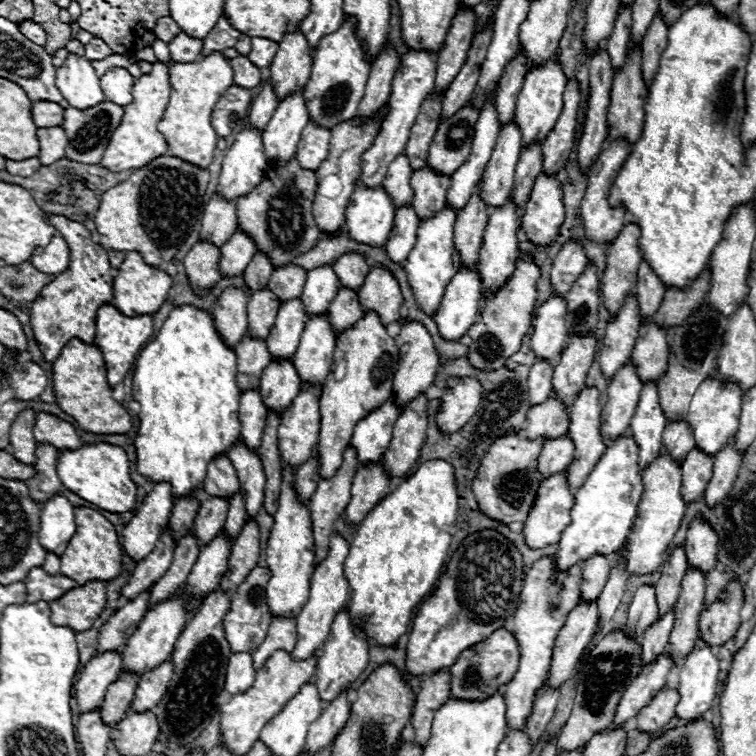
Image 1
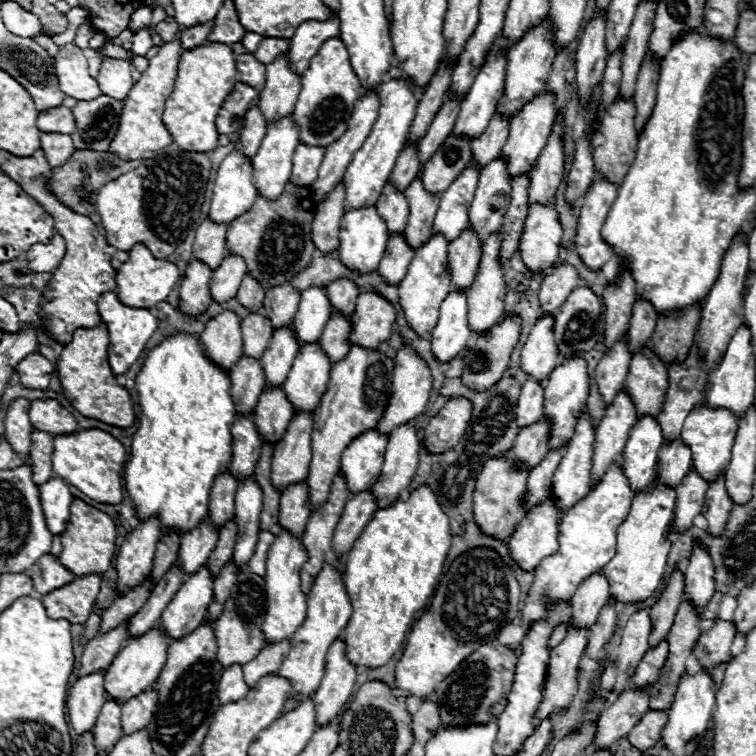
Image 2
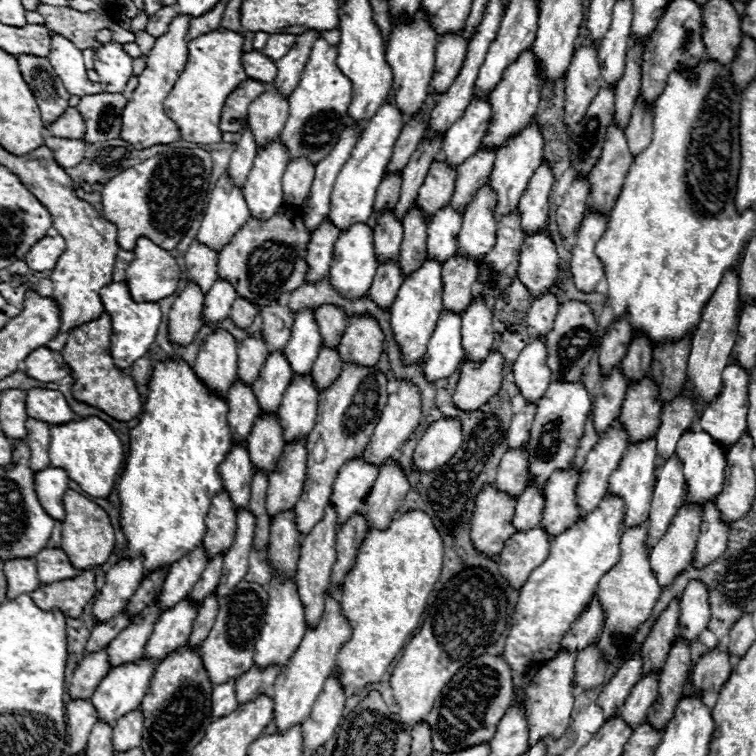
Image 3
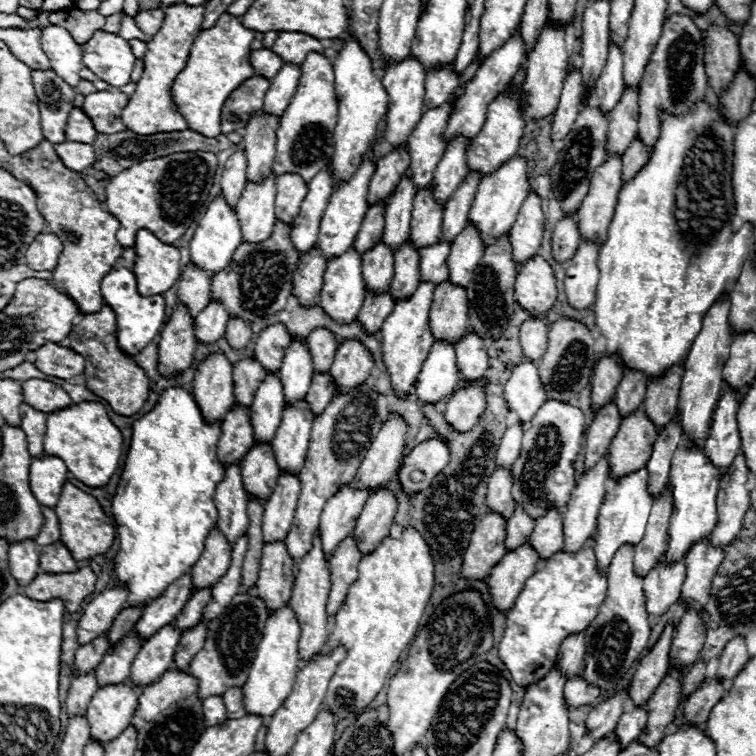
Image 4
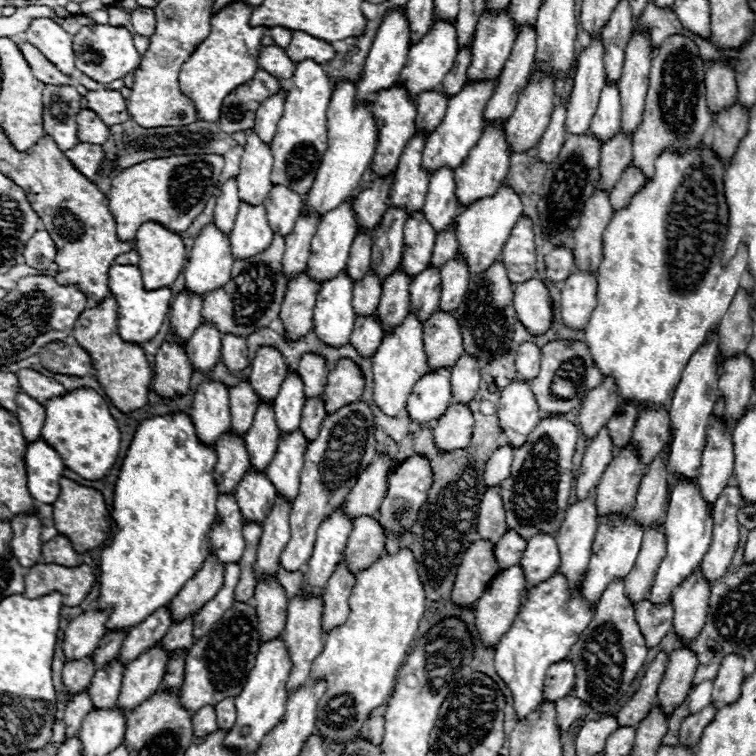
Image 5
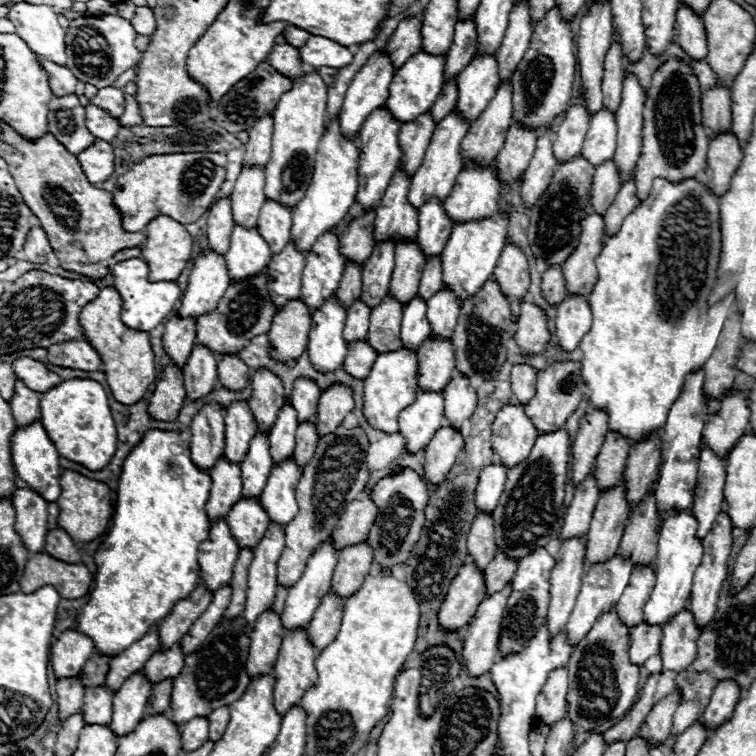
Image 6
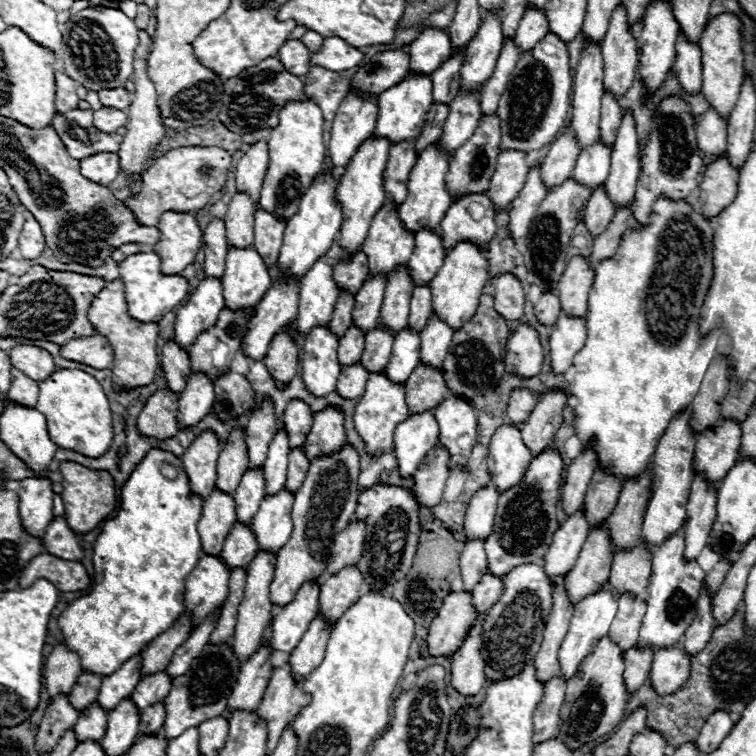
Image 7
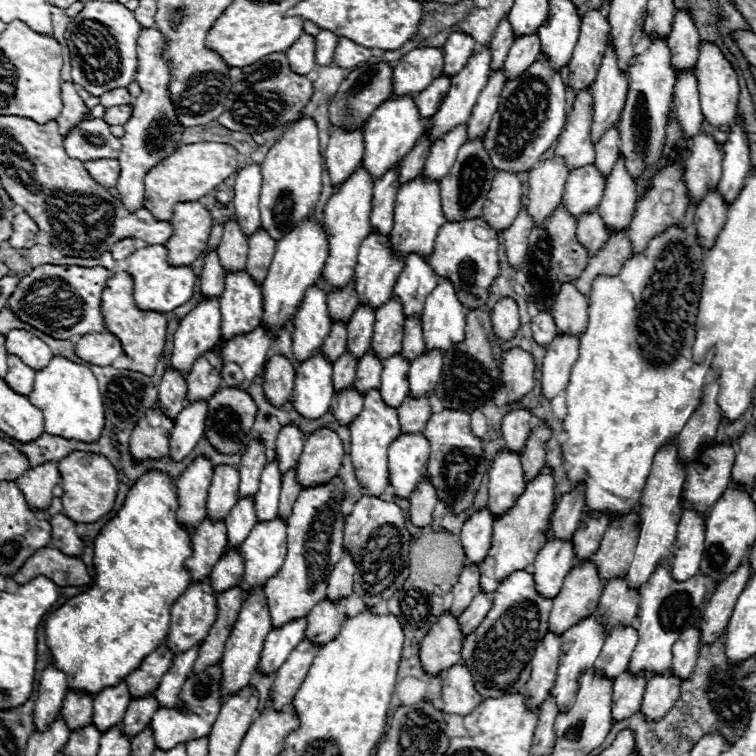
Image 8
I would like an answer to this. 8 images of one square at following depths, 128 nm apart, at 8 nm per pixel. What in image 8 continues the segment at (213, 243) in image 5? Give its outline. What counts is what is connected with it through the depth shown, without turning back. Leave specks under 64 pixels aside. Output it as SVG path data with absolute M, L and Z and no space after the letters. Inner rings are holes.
M202 298L182 320L174 332L174 348L170 364L184 376L194 360L214 348L220 340L220 304L218 298Z

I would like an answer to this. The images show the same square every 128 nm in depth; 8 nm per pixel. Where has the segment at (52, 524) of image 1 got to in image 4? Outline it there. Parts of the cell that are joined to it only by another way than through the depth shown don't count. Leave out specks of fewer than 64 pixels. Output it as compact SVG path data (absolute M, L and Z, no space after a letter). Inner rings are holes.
M50 456L32 458L30 486L42 506L48 506L48 508L56 506L62 486L66 482L66 474L68 470L60 458L50 458Z

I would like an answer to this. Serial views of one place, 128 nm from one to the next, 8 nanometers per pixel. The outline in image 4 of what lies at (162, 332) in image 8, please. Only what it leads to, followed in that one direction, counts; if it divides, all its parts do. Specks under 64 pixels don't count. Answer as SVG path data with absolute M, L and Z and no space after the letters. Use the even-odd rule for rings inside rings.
M102 306L102 310L96 314L84 314L78 320L78 324L72 326L68 338L70 338L70 348L86 358L84 366L86 388L96 396L104 398L116 414L120 416L136 414L148 400L148 376L140 366L136 366L130 360L130 356L126 356L118 348L114 310L110 306Z

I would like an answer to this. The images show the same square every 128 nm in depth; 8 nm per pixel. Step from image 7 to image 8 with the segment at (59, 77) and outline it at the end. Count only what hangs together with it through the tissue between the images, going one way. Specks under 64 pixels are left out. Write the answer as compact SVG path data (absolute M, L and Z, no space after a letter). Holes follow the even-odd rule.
M62 82L62 112L58 114L56 122L58 122L58 128L62 132L62 136L66 132L70 132L80 120L84 120L90 110L86 108L86 104L80 100L76 88L72 82Z

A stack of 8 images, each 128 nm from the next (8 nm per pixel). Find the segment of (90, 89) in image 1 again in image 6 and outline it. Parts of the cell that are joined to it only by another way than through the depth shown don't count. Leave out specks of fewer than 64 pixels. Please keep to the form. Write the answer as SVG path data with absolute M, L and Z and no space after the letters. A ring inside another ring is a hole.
M22 2L10 8L8 18L14 22L16 34L24 38L30 50L66 66L66 30L58 24L58 14L50 6Z

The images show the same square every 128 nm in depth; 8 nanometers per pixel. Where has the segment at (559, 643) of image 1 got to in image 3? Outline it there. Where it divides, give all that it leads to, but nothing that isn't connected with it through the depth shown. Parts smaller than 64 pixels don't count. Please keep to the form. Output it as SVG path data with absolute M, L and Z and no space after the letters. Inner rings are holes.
M560 650L550 662L546 662L540 672L534 676L534 682L530 688L526 688L528 700L526 700L526 714L528 714L528 730L530 730L530 744L554 736L560 738L568 724L570 714L574 708L574 662L576 662L576 650Z

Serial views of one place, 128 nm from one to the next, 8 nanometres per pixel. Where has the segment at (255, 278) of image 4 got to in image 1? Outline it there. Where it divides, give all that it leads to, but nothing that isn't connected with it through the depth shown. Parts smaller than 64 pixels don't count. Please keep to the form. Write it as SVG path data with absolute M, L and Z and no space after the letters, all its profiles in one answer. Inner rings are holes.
M290 158L282 166L268 166L264 180L246 196L238 198L236 214L238 228L250 234L258 246L270 254L274 268L290 264L298 254L310 250L320 238L320 228L312 216L312 202L316 194L316 172L310 172L298 164L298 158Z

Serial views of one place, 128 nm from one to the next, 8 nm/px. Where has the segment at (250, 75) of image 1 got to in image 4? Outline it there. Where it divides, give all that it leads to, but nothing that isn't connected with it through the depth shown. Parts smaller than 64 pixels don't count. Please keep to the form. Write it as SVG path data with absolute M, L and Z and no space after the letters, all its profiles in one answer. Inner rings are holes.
M260 48L250 54L250 66L254 68L254 72L258 76L264 76L266 80L272 80L278 74L278 70L282 68L282 64L284 64L284 60L268 48Z

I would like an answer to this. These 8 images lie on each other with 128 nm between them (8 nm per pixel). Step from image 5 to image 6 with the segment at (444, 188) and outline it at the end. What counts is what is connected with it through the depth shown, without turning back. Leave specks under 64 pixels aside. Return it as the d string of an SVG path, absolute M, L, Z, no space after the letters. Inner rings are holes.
M432 196L428 202L420 206L418 214L420 214L418 242L422 250L428 256L440 254L452 232L452 220L444 210L444 202L438 200L438 196Z

